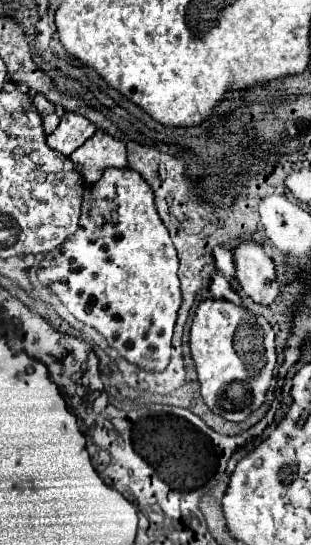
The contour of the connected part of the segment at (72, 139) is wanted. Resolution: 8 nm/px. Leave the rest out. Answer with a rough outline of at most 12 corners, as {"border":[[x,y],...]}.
{"border":[[64,113],[46,137],[54,151],[68,157],[96,127],[86,117]]}

